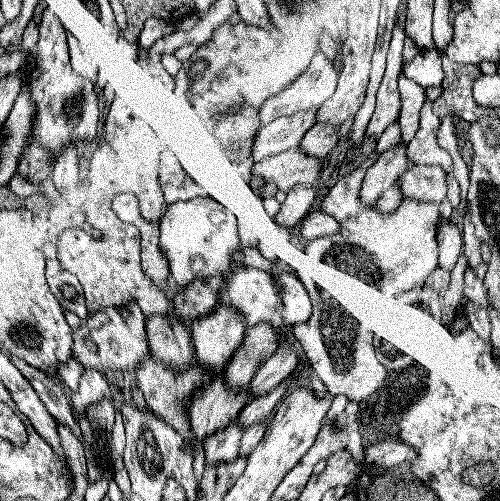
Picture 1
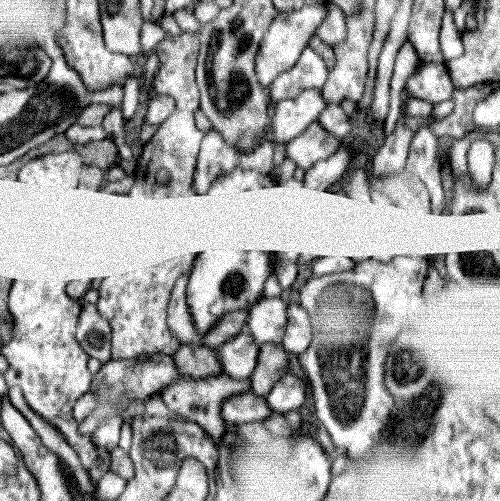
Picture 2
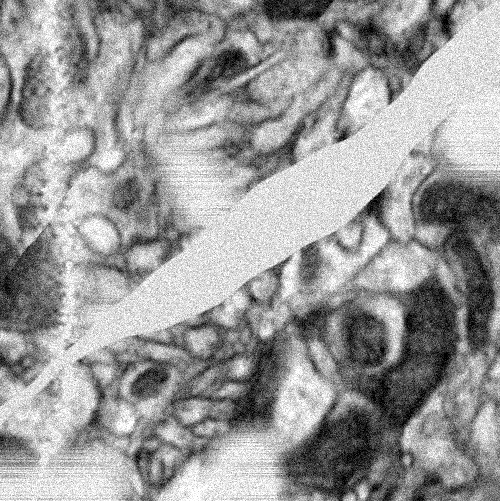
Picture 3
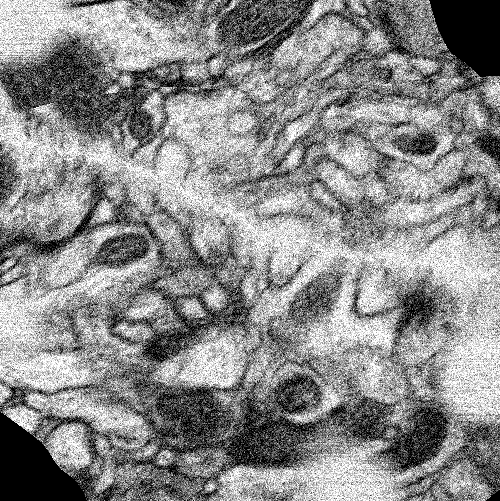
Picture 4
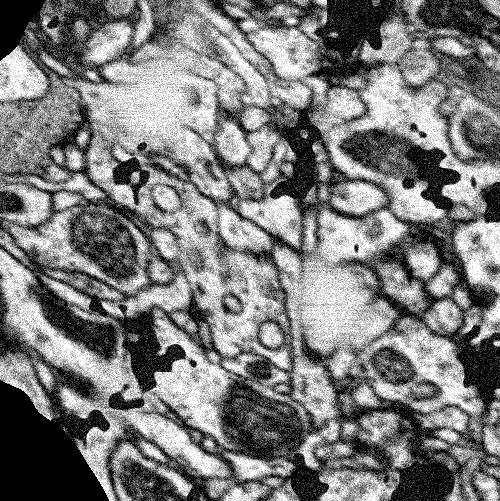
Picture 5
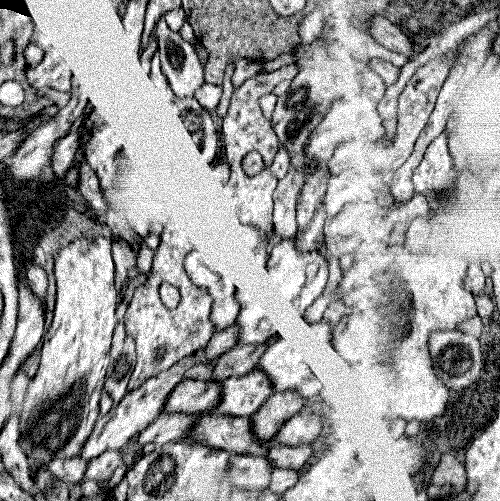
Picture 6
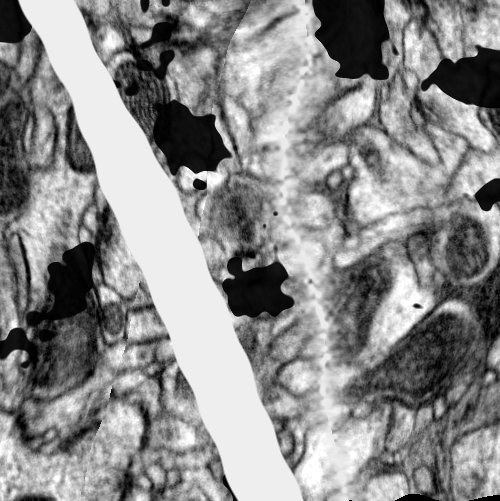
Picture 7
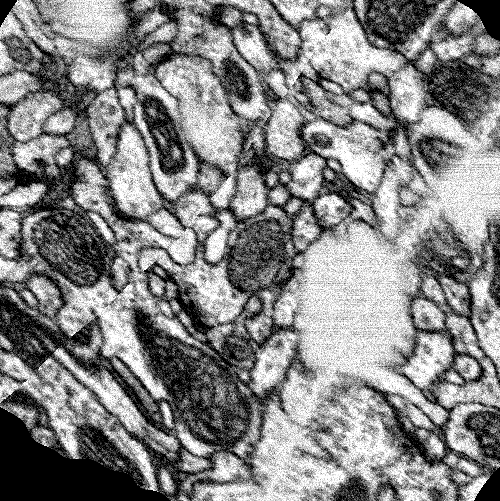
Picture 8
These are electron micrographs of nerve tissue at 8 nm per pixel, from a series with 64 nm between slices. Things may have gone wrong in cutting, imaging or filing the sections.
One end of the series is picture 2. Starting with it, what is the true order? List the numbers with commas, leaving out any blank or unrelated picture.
2, 1, 6, 5, 4, 3, 7, 8

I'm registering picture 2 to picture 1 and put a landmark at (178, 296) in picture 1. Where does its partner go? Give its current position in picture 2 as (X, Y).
(201, 331)

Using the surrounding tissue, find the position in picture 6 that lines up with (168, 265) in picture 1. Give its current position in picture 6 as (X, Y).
(228, 333)

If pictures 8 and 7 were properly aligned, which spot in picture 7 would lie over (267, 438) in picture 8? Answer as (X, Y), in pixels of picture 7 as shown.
(60, 400)

